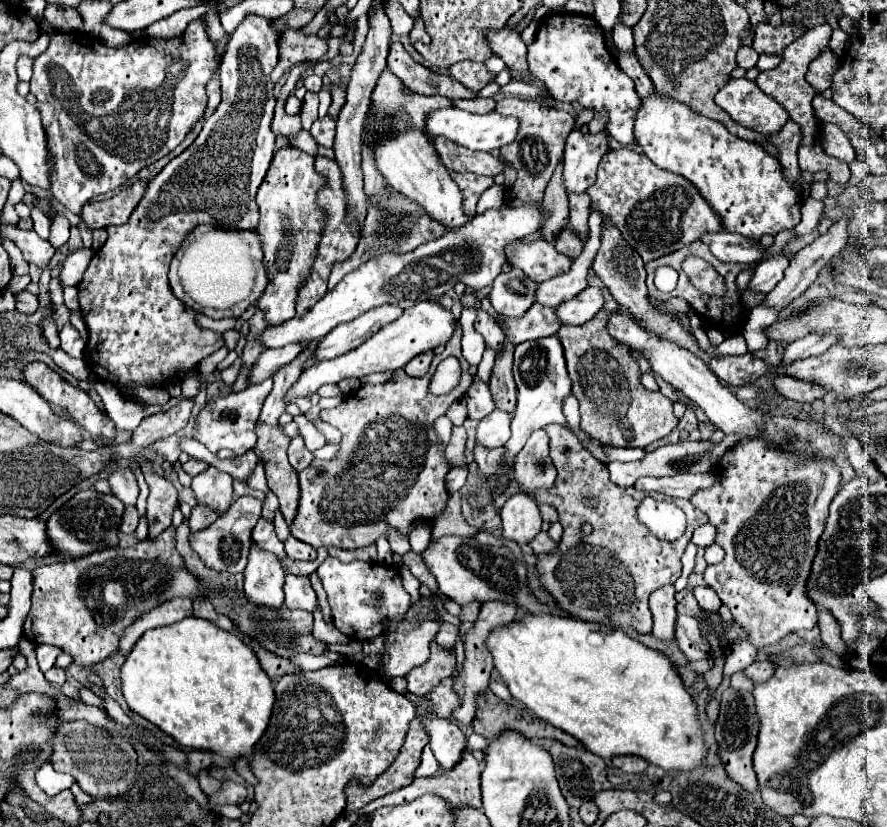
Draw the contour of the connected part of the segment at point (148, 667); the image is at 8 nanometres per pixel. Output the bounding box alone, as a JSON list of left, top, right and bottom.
[121,616,275,760]

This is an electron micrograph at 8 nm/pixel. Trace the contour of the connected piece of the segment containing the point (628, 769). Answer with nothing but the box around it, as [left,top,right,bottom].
[611,756,647,774]

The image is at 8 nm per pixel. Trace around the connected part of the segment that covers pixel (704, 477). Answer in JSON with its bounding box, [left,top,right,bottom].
[635,472,717,498]

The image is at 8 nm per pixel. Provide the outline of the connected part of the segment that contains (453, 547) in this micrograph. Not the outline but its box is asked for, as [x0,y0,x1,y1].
[423,536,551,614]

